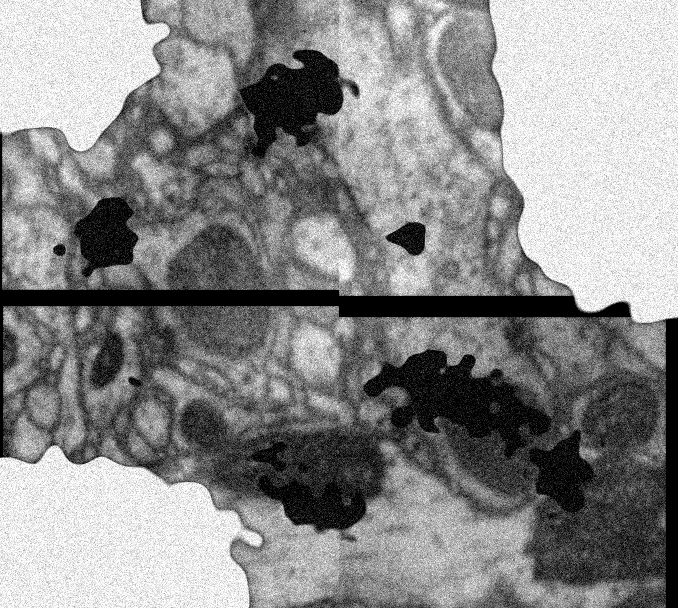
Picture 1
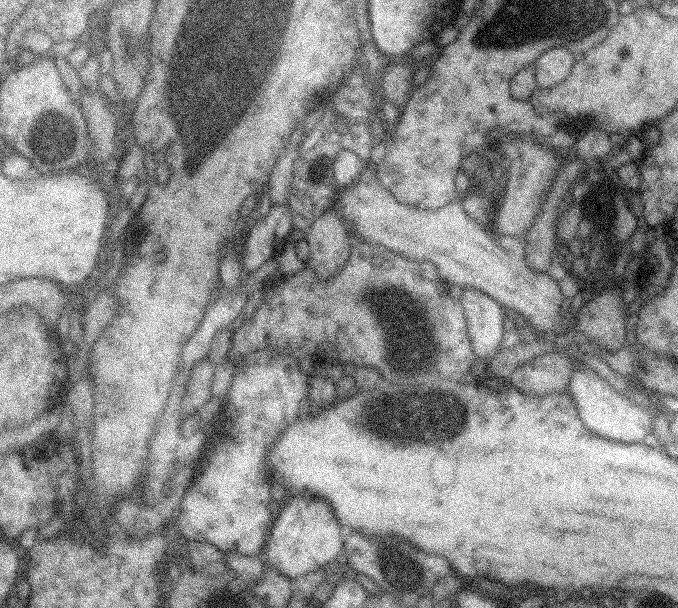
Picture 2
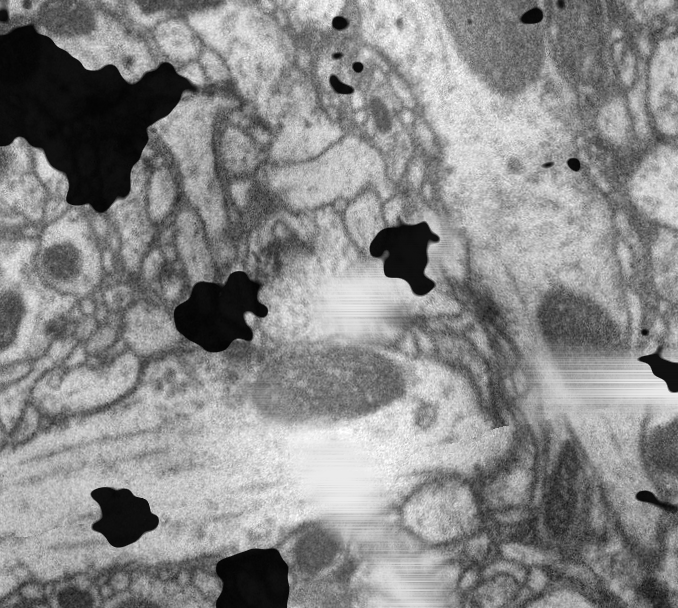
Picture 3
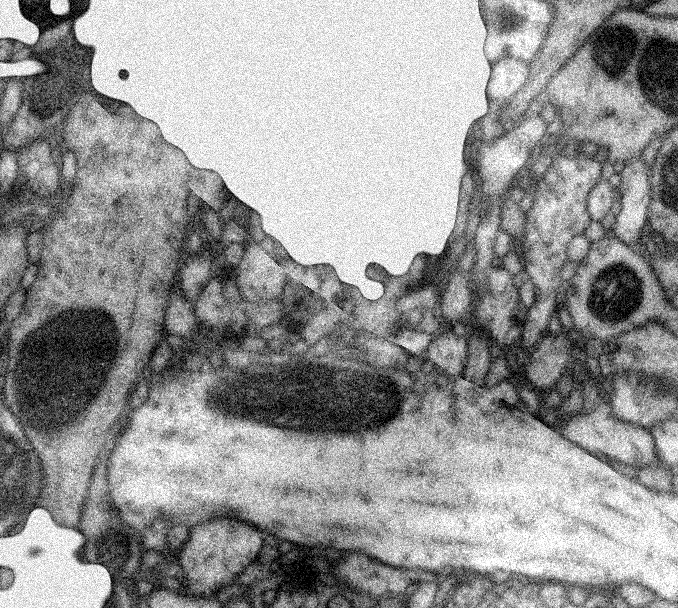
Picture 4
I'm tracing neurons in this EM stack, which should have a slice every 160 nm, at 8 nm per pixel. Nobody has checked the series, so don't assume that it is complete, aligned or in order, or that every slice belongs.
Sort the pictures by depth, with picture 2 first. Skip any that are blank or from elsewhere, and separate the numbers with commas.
2, 3, 4, 1

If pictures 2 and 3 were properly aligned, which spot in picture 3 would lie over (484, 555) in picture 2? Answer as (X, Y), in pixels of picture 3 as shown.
(250, 522)

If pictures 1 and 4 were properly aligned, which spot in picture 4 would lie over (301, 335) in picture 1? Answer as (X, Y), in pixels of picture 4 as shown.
(272, 270)

